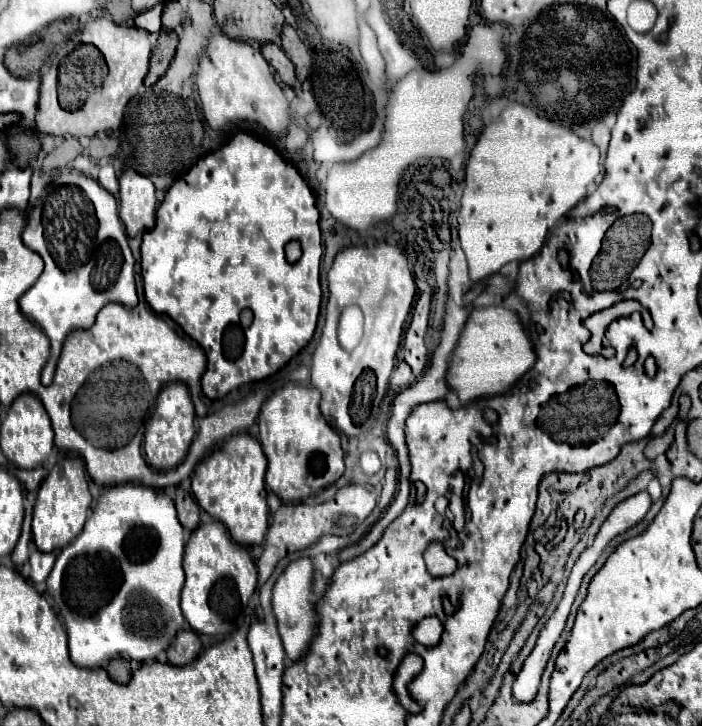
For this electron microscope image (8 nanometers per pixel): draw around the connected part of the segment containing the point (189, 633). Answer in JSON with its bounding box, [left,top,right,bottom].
[167,630,201,666]

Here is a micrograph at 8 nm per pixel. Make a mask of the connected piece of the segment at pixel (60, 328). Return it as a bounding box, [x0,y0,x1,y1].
[19,170,139,386]

